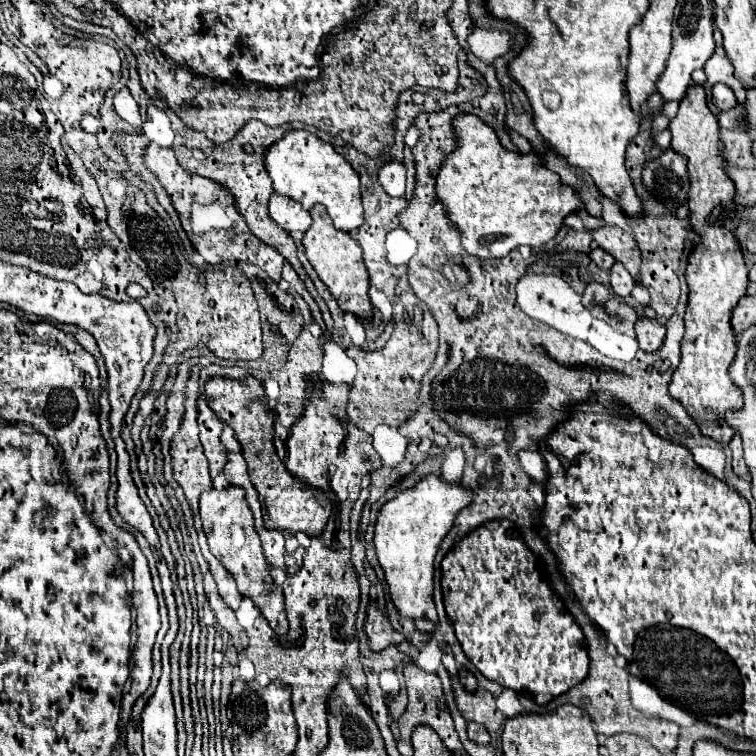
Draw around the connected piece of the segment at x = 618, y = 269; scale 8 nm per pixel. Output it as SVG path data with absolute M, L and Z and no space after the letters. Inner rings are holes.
M615 262L613 268L611 268L611 288L613 288L613 292L617 296L625 298L625 296L631 294L633 286L635 286L635 280L631 278L631 274L619 262Z

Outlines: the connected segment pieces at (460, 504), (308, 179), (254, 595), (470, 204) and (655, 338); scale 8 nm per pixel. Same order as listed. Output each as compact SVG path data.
M429 474L423 480L419 480L413 488L401 492L399 496L395 496L387 504L383 504L377 524L375 524L375 548L377 548L379 564L385 570L385 578L387 578L389 590L391 590L393 604L397 606L401 616L409 616L415 620L429 618L437 624L437 610L435 610L435 602L433 602L433 560L435 560L435 554L439 552L443 538L451 530L455 516L459 514L459 510L467 508L471 502L473 502L473 492L469 488L465 488L457 482L453 482L453 484L443 482L439 476Z
M305 130L287 132L269 148L269 152L265 152L265 168L277 194L297 200L305 210L311 210L315 204L323 204L339 230L351 232L361 228L365 222L359 174L341 154L335 152L331 144L323 142L315 134Z
M229 486L225 490L209 490L201 494L201 520L203 530L209 540L209 548L213 556L235 576L235 582L239 586L239 592L255 602L259 606L261 614L267 618L269 626L277 634L287 634L289 622L285 616L285 602L283 602L283 590L273 582L269 574L269 564L261 552L261 540L255 532L253 524L253 512L245 502L245 490L237 486Z
M471 114L457 116L455 128L457 150L443 160L437 196L459 226L467 252L479 258L503 258L521 244L543 246L555 238L569 214L583 208L581 196L571 186L563 186L559 176L543 166L539 154L505 150L495 130Z
M639 318L637 326L637 342L645 352L657 352L665 340L665 326L657 318Z

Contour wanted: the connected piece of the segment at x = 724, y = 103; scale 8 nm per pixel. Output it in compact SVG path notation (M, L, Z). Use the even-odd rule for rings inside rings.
M715 84L711 88L711 94L713 94L713 104L721 110L731 110L737 104L735 94L727 84Z

